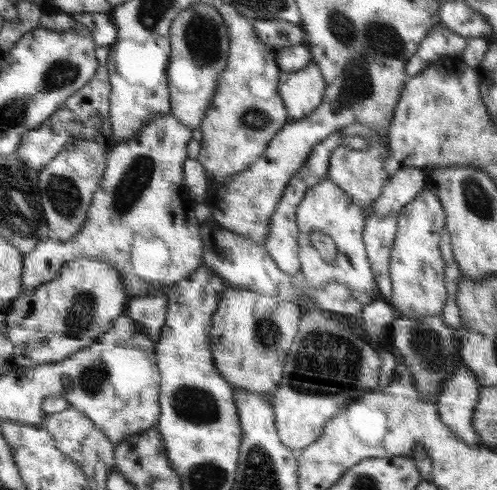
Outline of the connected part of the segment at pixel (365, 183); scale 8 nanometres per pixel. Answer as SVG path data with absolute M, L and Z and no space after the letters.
M358 121L345 126L338 131L338 135L344 135L348 138L349 136L360 136L364 137L368 141L368 148L364 150L352 150L352 148L346 148L346 146L340 146L332 152L330 156L330 166L327 174L330 176L330 180L342 188L346 192L347 196L356 205L364 210L369 210L372 207L374 200L377 200L382 192L382 186L388 182L392 170L395 171L395 167L398 164L394 164L390 169L389 165L384 166L384 156L386 156L386 145L382 141L382 137L372 129L372 127L360 123Z

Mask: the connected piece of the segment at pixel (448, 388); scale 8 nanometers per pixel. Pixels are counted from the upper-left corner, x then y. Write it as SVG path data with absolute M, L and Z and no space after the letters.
M460 360L454 375L444 383L439 398L439 416L463 442L480 446L473 428L475 409L480 401L481 384L478 377Z

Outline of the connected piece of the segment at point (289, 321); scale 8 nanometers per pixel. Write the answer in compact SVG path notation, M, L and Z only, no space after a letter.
M227 287L218 302L216 312L212 314L212 328L209 330L210 350L214 357L214 365L232 386L261 395L269 395L282 380L288 350L297 335L299 322L300 308L296 302L258 294L250 290Z

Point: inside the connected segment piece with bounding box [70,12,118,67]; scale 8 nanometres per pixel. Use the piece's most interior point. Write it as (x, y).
(104, 31)

